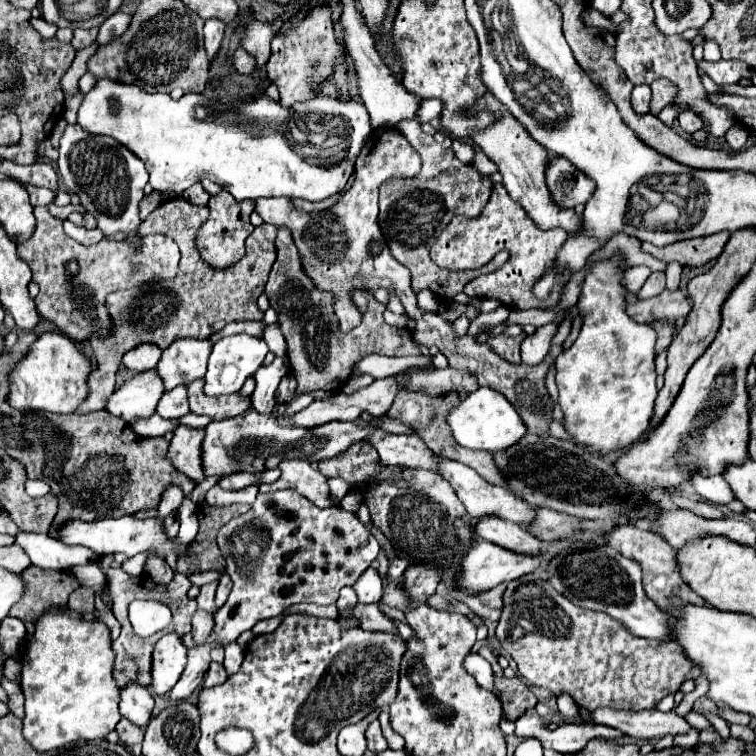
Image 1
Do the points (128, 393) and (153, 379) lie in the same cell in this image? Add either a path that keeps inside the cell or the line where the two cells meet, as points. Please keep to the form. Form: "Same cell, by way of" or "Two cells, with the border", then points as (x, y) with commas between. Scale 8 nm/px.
Same cell, by way of (139, 383)

